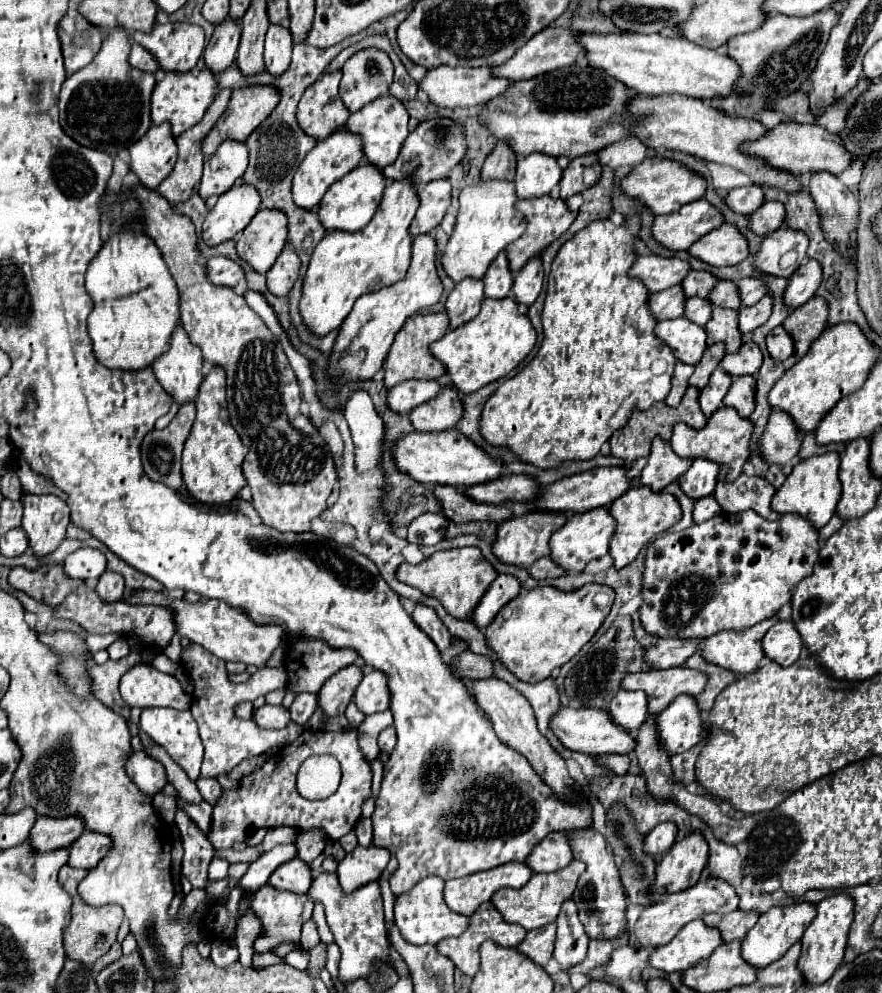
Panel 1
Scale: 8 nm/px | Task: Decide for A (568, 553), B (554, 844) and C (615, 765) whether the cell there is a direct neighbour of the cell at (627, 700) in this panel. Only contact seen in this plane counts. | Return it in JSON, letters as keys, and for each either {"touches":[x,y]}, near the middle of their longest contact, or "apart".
{"A":"apart","B":"apart","C":"apart"}

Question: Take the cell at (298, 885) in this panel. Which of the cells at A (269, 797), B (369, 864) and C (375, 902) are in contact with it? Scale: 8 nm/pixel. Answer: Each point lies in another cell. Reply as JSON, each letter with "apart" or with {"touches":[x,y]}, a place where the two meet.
{"A":"apart","B":"apart","C":{"touches":[310,884]}}

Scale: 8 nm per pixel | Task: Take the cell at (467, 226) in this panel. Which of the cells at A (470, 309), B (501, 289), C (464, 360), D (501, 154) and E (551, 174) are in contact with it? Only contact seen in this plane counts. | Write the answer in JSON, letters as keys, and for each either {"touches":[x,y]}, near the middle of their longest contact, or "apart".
{"A":{"touches":[468,277]},"B":{"touches":[492,262]},"C":"apart","D":{"touches":[496,178]},"E":{"touches":[514,190]}}

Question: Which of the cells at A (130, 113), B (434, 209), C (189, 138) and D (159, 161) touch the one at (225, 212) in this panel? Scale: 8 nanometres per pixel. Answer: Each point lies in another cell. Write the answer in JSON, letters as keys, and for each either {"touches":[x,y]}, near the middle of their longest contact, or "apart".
{"A":"apart","B":"apart","C":"apart","D":"apart"}

